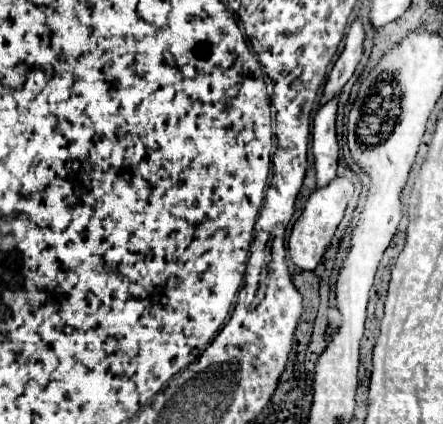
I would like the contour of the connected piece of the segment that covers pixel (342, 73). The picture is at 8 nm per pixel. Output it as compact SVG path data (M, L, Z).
M357 17L347 33L345 39L345 49L341 51L341 55L337 57L331 73L329 73L329 81L325 85L325 93L321 103L325 103L327 99L331 99L331 95L341 93L341 87L347 83L347 79L353 75L361 55L363 55L363 41L365 41L365 29L363 29L363 19Z

